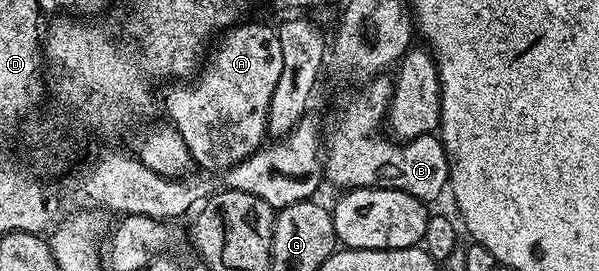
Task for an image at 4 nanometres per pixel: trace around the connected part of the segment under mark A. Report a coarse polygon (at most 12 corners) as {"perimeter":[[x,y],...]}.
{"perimeter":[[236,24],[163,97],[200,170],[268,136],[281,43]]}

